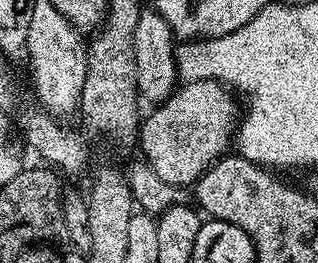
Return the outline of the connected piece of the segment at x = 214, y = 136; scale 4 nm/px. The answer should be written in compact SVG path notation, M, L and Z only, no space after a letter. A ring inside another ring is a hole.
M205 79L196 83L179 86L169 98L153 108L150 116L141 120L138 128L137 146L142 146L141 158L150 164L156 176L168 185L193 188L199 177L210 168L217 159L231 150L236 139L236 124L240 119L240 103L223 84L214 79Z

